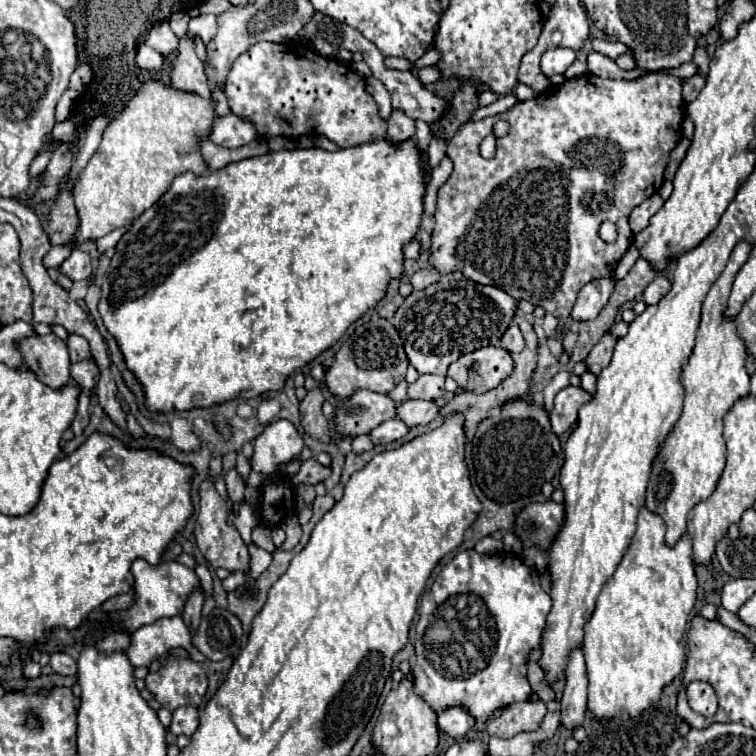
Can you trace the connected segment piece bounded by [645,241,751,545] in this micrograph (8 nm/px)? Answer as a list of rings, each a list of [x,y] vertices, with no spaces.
[[[739,241],[733,249],[727,267],[719,275],[717,283],[711,287],[701,313],[701,325],[697,331],[697,343],[689,363],[683,367],[683,387],[685,387],[685,403],[679,421],[673,425],[667,441],[659,447],[659,453],[653,461],[649,487],[645,495],[645,505],[659,513],[667,525],[665,541],[667,545],[675,545],[679,537],[685,533],[687,513],[699,503],[705,501],[713,491],[725,467],[725,441],[721,437],[723,431],[723,415],[727,409],[743,395],[749,393],[749,373],[745,369],[747,363],[747,347],[741,339],[735,317],[727,317],[727,301],[733,289],[735,275],[747,263],[751,253],[751,243]]]

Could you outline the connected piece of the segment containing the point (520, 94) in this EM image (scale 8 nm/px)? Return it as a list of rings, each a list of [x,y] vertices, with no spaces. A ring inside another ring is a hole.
[[[517,83],[515,89],[513,89],[513,93],[515,93],[515,97],[519,101],[527,101],[527,99],[533,99],[535,95],[539,95],[539,91],[535,91],[535,89],[531,89],[529,85],[523,85],[523,83]]]

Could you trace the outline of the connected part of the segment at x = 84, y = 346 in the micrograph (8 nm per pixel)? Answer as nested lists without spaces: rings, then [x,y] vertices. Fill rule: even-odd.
[[[69,335],[67,347],[69,347],[71,361],[89,361],[89,359],[91,359],[89,343],[87,343],[83,337],[79,337],[79,335]]]

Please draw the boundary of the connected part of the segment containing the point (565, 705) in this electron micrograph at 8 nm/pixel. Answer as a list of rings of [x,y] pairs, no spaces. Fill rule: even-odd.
[[[577,645],[569,653],[569,661],[565,667],[565,691],[561,699],[561,725],[577,727],[581,725],[587,711],[587,669],[583,649]]]

